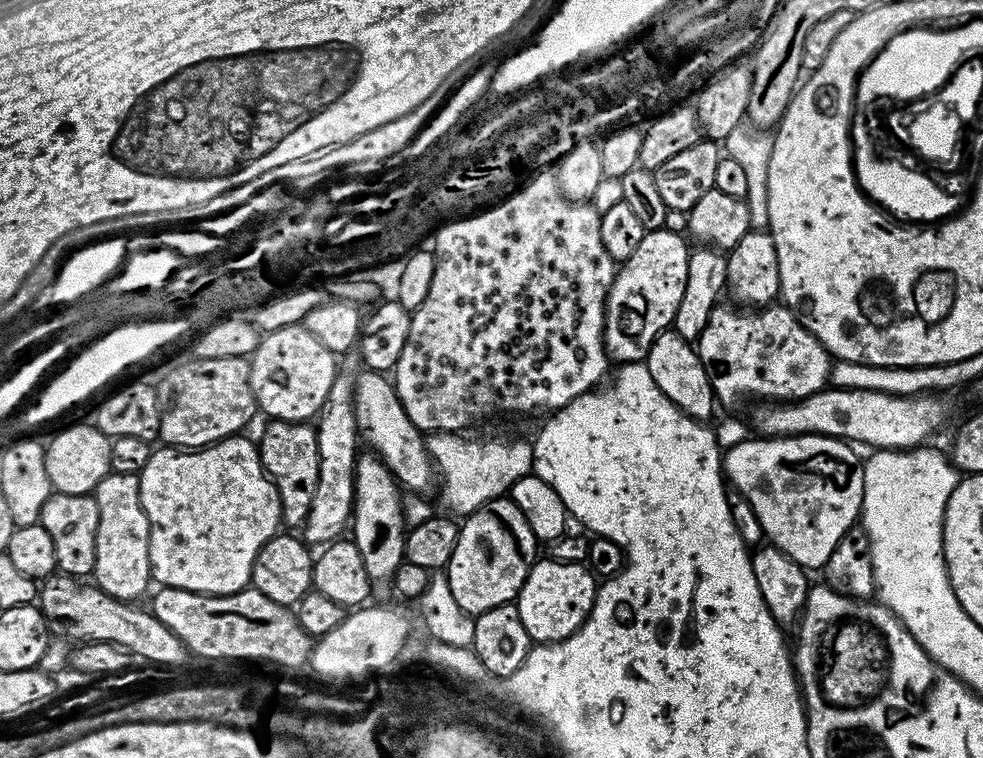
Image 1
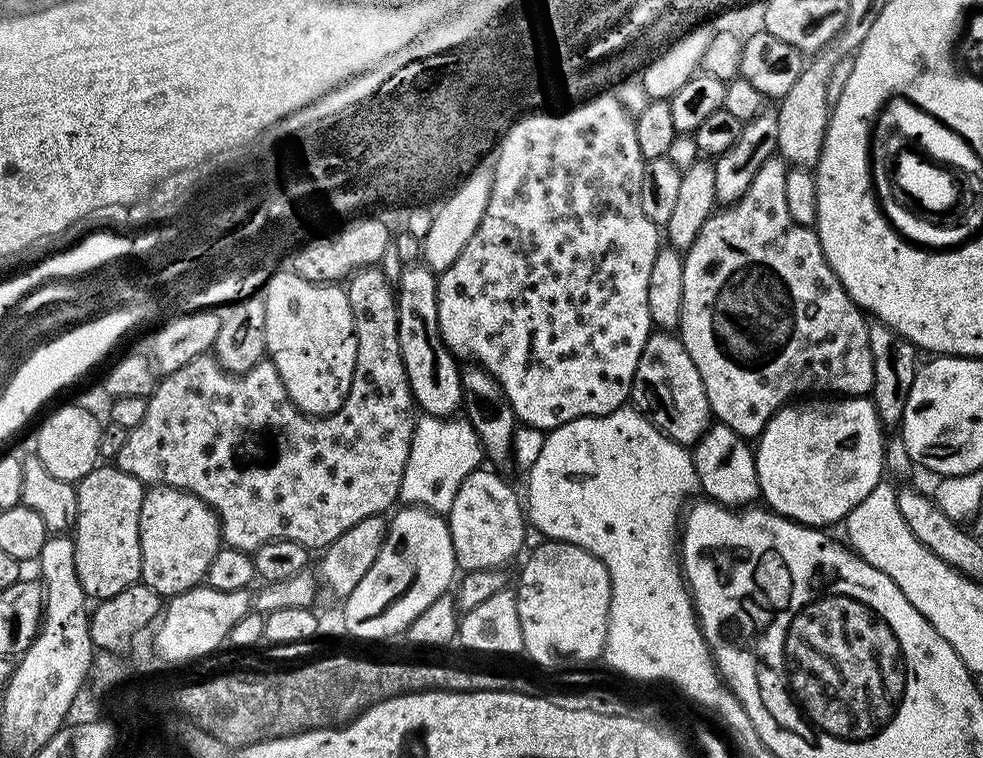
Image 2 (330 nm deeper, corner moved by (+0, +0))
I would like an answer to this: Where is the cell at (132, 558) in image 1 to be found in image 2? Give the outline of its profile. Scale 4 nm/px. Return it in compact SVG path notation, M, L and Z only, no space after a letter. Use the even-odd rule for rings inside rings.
M100 464L75 485L76 527L74 564L89 601L99 602L122 594L140 580L140 507L145 485L114 464Z

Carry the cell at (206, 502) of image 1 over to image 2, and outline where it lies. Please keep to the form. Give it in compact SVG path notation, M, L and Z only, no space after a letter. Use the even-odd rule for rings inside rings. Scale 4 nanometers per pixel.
M152 486L145 491L140 507L140 580L150 590L162 598L171 598L197 587L207 577L208 567L221 548L219 519L199 496L167 486Z

